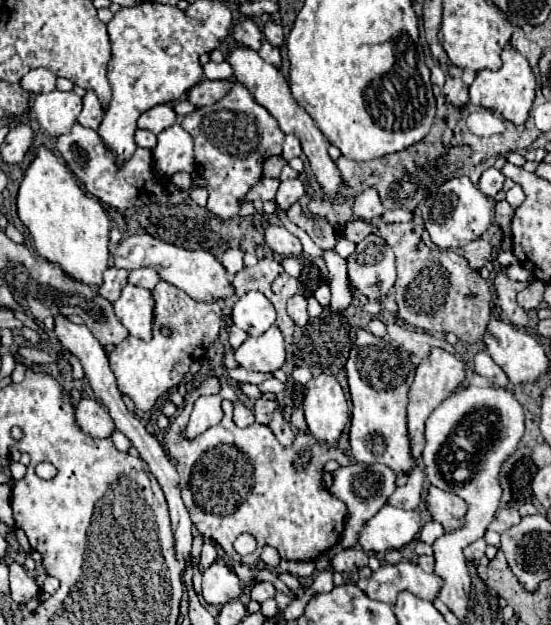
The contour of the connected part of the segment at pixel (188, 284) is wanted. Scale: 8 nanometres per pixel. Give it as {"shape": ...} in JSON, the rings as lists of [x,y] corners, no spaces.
{"shape":[[[134,234],[122,240],[112,256],[112,262],[116,268],[126,268],[126,270],[134,270],[140,266],[152,266],[160,274],[162,280],[184,290],[190,298],[198,302],[218,302],[234,294],[232,282],[228,280],[228,272],[216,260],[216,256],[212,256],[206,250],[184,250],[168,242],[162,242],[154,236],[148,236],[148,234]]]}

